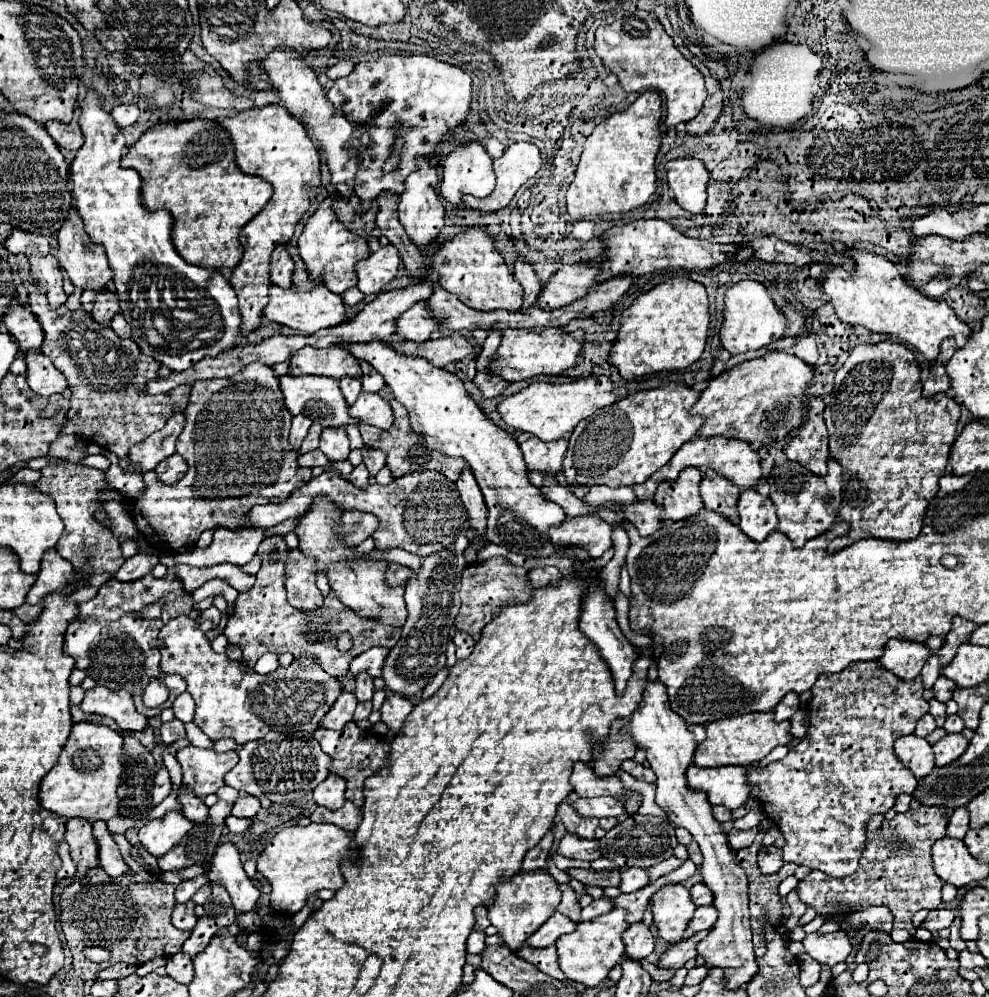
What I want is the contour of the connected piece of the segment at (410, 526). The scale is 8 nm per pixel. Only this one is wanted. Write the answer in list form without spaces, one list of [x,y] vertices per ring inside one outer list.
[[[325,471],[319,477],[313,477],[295,493],[291,493],[289,499],[283,503],[255,505],[255,509],[251,509],[251,513],[245,515],[243,527],[267,531],[283,523],[285,519],[303,517],[311,509],[317,497],[327,497],[343,511],[361,511],[361,513],[375,515],[379,519],[379,527],[373,533],[377,549],[399,547],[419,557],[427,557],[431,553],[439,553],[451,547],[457,535],[461,533],[461,529],[467,527],[467,519],[469,519],[455,483],[449,481],[439,471],[415,471],[399,479],[393,479],[387,485],[379,485],[379,483],[367,485],[367,489],[355,487],[351,481],[343,479],[337,471]]]

